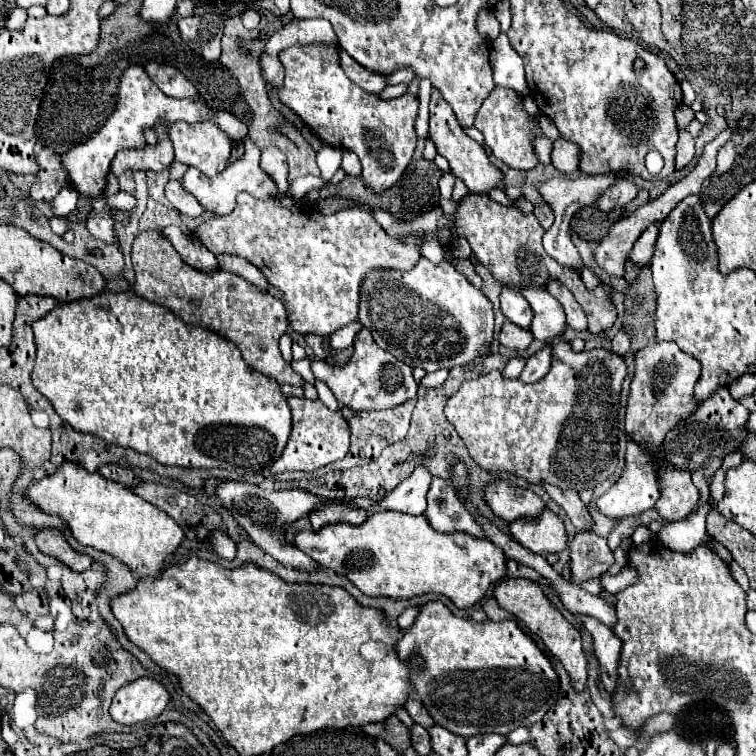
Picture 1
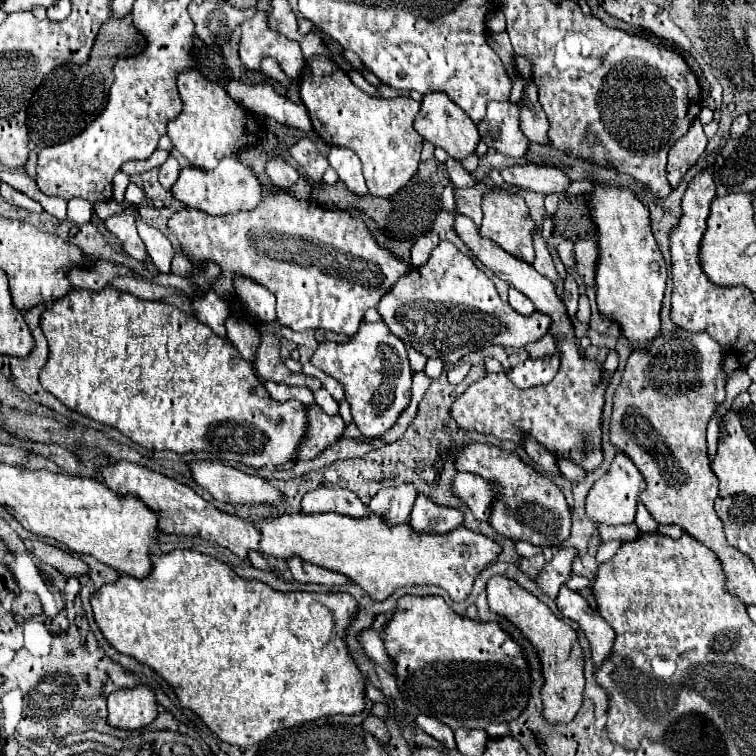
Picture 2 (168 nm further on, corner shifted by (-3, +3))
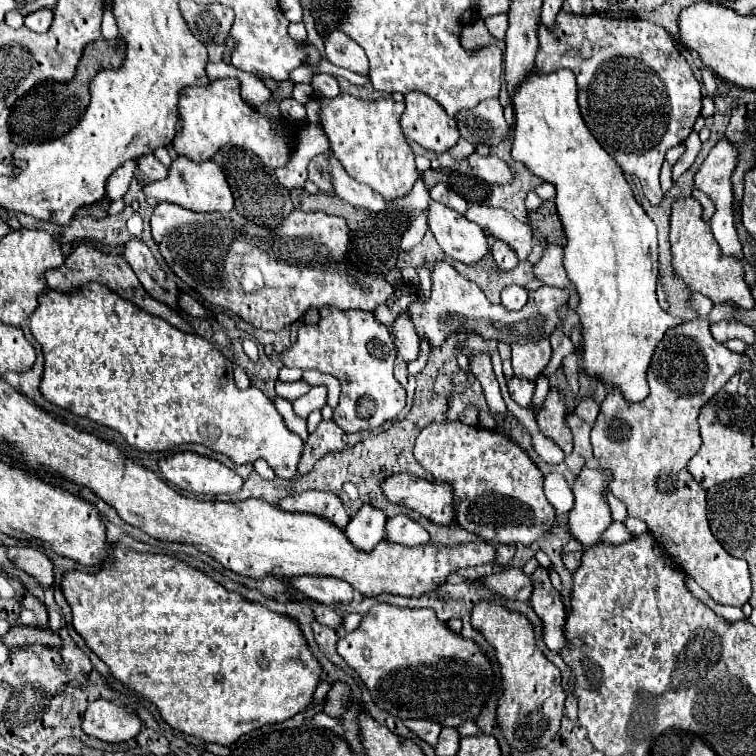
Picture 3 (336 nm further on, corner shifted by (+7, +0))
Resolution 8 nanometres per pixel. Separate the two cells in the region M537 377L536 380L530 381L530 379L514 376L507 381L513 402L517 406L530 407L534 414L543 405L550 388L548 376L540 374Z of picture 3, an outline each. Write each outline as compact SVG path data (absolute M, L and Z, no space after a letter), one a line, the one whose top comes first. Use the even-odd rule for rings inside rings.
M540 374L537 376L538 378L535 380L535 393L533 394L533 399L531 399L531 411L535 414L535 411L543 405L543 401L545 401L546 396L549 392L549 377L544 374Z
M514 376L507 381L508 391L517 406L530 407L535 393L535 380Z

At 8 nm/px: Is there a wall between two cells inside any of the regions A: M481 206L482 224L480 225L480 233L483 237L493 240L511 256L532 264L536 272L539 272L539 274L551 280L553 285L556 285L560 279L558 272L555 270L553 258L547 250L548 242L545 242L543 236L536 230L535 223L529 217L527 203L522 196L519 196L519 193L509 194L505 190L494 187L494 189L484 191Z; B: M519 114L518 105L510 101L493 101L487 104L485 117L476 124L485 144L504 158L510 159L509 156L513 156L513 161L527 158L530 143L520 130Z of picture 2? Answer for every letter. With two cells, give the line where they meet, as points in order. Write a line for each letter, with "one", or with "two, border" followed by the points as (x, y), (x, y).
A: two, border (535, 230), (531, 233), (531, 243), (534, 251), (532, 264)
B: one

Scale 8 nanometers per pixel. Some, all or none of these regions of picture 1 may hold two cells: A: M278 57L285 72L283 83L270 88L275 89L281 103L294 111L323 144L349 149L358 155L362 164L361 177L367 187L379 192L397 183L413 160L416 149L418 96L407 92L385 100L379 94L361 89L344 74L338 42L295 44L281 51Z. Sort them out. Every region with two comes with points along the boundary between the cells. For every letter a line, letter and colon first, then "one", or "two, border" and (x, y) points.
A: one

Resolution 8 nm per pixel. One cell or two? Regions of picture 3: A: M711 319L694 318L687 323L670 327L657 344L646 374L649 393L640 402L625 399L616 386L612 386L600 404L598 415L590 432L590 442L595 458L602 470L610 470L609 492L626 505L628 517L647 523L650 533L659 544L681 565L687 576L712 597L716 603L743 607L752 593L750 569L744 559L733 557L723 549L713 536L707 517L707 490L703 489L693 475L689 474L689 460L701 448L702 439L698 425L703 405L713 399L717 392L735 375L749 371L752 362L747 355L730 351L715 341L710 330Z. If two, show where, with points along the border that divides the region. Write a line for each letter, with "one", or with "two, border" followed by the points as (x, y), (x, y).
A: one

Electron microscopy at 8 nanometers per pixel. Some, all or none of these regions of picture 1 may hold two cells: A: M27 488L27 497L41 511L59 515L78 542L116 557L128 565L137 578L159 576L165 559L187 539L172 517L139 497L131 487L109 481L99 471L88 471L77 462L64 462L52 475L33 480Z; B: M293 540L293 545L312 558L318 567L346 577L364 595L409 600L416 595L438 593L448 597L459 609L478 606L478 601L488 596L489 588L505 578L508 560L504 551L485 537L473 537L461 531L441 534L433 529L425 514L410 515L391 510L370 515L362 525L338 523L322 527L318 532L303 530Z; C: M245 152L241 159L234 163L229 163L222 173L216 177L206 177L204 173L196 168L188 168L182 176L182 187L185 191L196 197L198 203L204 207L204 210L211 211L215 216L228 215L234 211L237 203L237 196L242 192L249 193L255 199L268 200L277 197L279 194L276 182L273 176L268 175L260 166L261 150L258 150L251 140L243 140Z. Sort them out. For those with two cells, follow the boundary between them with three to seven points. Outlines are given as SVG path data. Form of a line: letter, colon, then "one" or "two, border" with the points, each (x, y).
A: one
B: one
C: one

